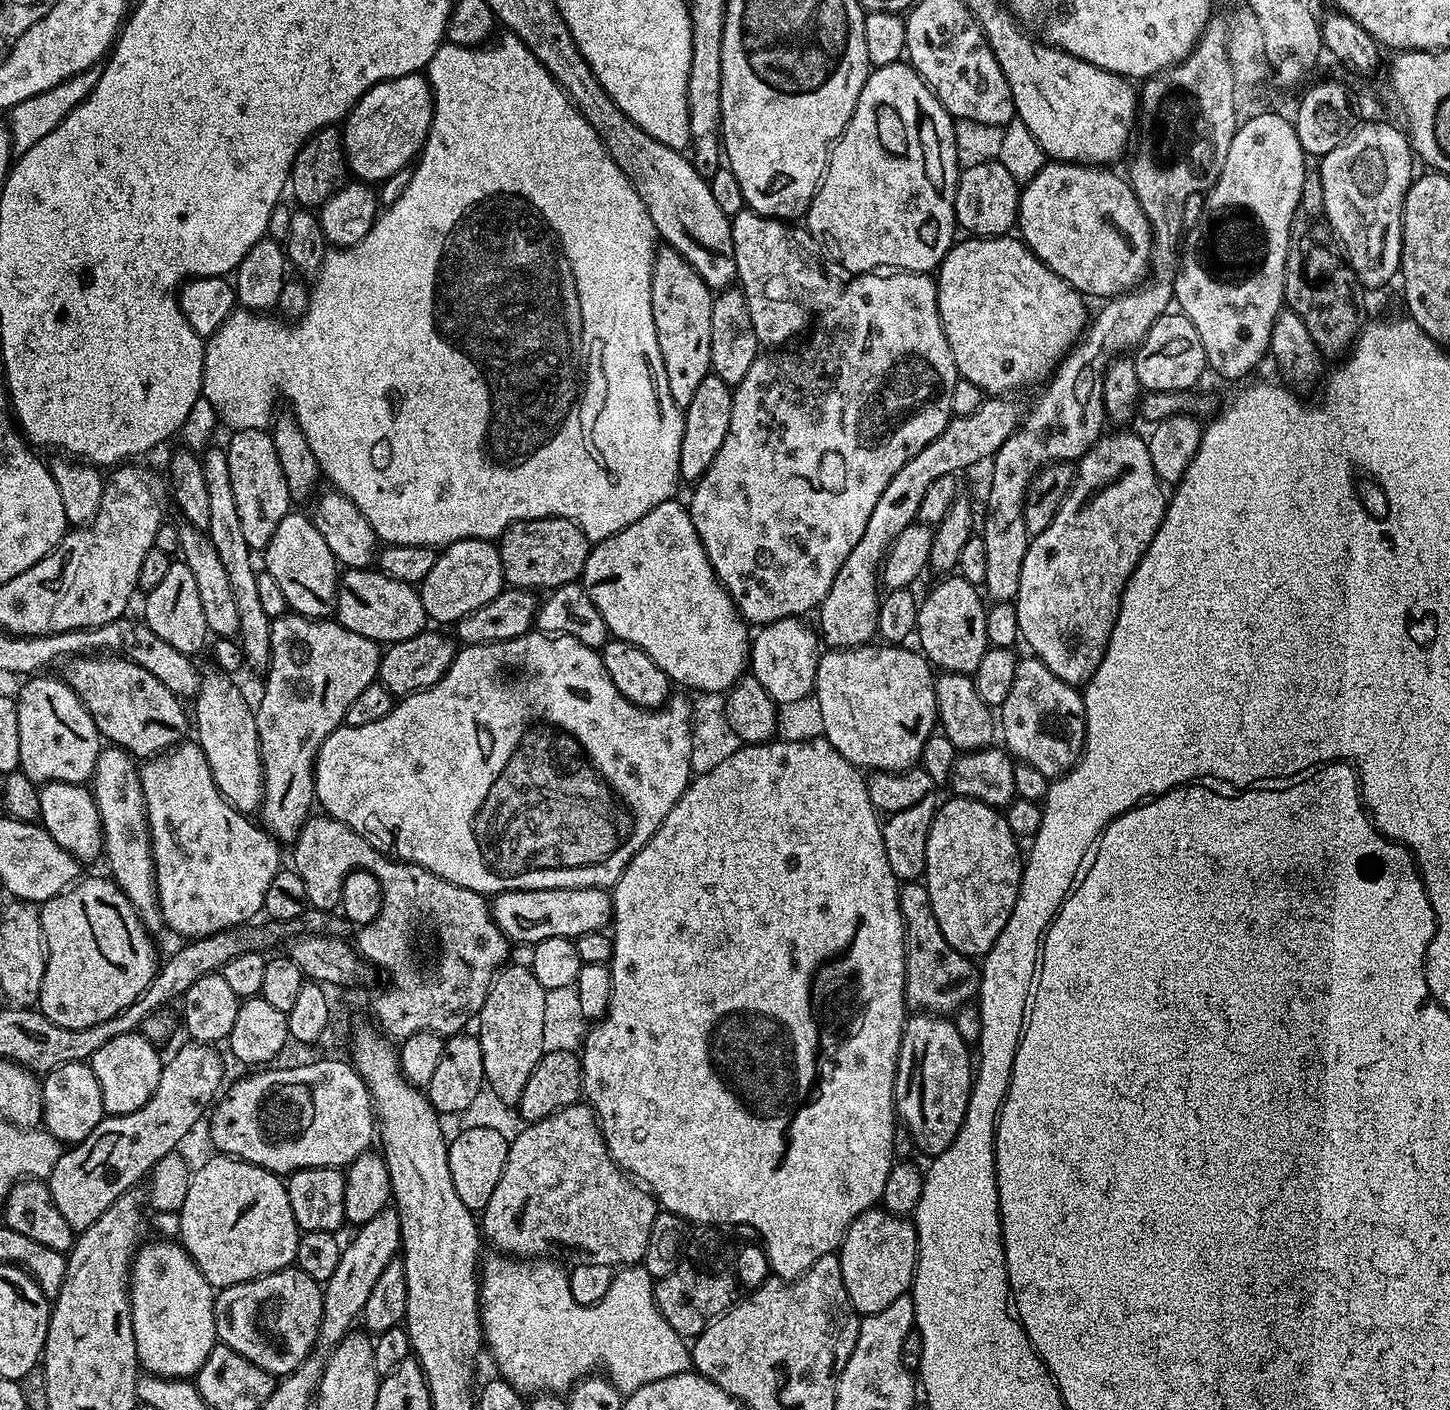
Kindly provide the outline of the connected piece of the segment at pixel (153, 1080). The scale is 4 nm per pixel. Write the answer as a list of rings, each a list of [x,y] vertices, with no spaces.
[[[139,1031],[124,1033],[120,1037],[110,1038],[102,1050],[98,1050],[90,1061],[94,1078],[102,1090],[102,1102],[105,1113],[109,1116],[130,1114],[142,1106],[154,1094],[158,1086],[162,1056],[159,1056],[157,1045],[148,1040]]]

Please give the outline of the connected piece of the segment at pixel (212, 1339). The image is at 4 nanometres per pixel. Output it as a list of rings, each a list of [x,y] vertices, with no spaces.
[[[172,1240],[141,1243],[132,1262],[130,1291],[132,1293],[132,1321],[134,1342],[141,1369],[145,1373],[166,1380],[187,1380],[210,1358],[210,1350],[218,1343],[216,1338],[216,1292],[206,1282],[202,1270],[190,1258],[184,1245]]]

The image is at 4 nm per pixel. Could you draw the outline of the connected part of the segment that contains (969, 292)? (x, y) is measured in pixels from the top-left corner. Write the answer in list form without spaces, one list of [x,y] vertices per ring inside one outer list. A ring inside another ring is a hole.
[[[1012,234],[1003,236],[981,236],[979,238],[964,238],[959,242],[953,243],[952,249],[944,255],[944,261],[941,262],[938,271],[935,273],[936,297],[938,298],[938,314],[942,322],[942,330],[946,334],[946,342],[950,342],[950,354],[954,354],[956,371],[963,379],[974,382],[986,394],[1012,394],[1015,388],[1024,388],[1027,384],[1032,384],[1035,380],[1043,381],[1045,378],[1053,375],[1054,369],[1060,361],[1072,351],[1074,345],[1083,337],[1086,331],[1086,325],[1090,320],[1090,312],[1085,297],[1076,289],[1071,288],[1065,280],[1050,266],[1046,266],[1042,261],[1028,249],[1023,240]]]

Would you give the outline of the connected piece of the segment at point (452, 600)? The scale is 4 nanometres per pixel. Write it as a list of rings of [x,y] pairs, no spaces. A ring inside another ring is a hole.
[[[456,540],[437,555],[430,574],[418,585],[418,591],[429,621],[452,626],[466,614],[478,610],[478,606],[486,606],[486,602],[505,587],[500,550],[492,540]]]

